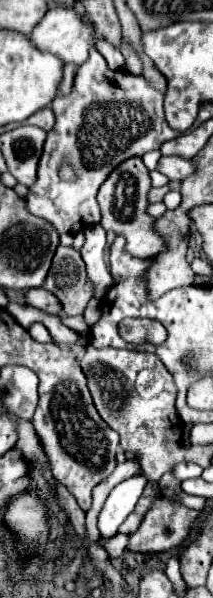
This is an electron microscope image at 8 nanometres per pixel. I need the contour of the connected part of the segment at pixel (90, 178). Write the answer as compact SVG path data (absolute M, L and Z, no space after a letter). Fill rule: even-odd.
M97 49L79 65L73 91L55 97L53 111L55 127L47 133L37 183L27 195L27 209L49 221L59 233L75 235L89 225L97 225L101 221L97 191L109 173L123 161L143 157L143 153L159 149L165 141L181 135L181 131L169 127L163 115L163 93L149 85L145 77L111 71ZM65 161L75 171L75 179L71 181L59 177L59 169Z

